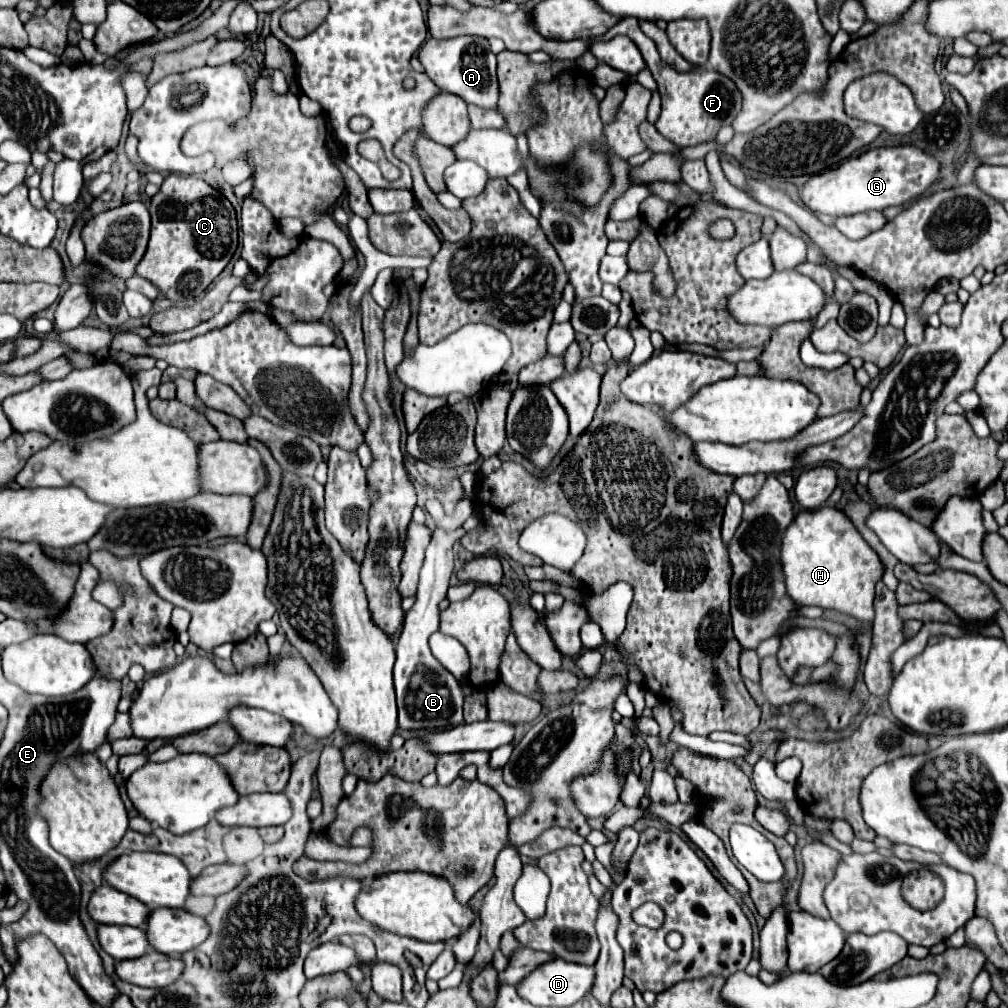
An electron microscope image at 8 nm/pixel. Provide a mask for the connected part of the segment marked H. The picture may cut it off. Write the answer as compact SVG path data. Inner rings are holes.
M821 506L817 510L801 510L793 524L787 528L781 544L781 564L787 584L787 594L795 604L801 606L821 606L839 610L845 614L851 614L857 620L873 620L873 596L875 596L875 584L883 578L885 566L879 558L879 554L863 540L855 524L851 522L845 512L833 508L833 506Z

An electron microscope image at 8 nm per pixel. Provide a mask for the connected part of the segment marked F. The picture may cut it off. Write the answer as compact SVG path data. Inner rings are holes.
M623 18L619 20L611 30L607 30L599 40L609 40L615 36L629 36L635 46L641 50L647 68L653 72L653 78L657 82L657 90L661 94L661 114L655 122L655 128L667 138L671 140L675 146L679 148L687 148L687 146L697 146L709 140L715 140L717 132L721 126L727 126L735 120L735 116L741 110L741 92L737 90L737 86L723 74L713 72L713 70L693 70L693 72L677 72L673 70L669 64L665 64L653 44L653 40L649 40L641 28L639 28L639 20L637 18Z

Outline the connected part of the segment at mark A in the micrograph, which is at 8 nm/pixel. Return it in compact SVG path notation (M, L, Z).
M457 36L449 40L429 38L419 50L419 62L425 74L435 82L441 92L457 94L467 104L477 104L481 108L497 108L499 84L497 84L497 62L489 48L489 40L479 36Z

